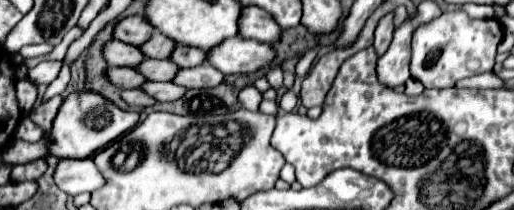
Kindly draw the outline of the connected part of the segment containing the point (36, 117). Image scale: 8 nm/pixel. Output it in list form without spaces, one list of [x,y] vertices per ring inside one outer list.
[[[53,96],[51,100],[47,100],[47,102],[41,102],[41,104],[37,104],[27,116],[35,122],[35,124],[39,124],[43,130],[49,130],[49,126],[51,126],[51,120],[55,118],[55,112],[59,110],[59,104],[61,104],[61,96]]]

